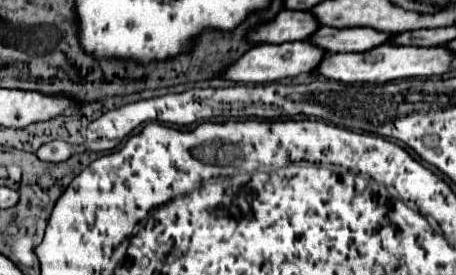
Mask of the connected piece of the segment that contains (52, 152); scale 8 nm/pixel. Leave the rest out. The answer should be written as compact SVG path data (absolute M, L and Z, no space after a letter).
M48 142L38 148L38 158L44 162L64 162L70 158L70 146L66 142Z

